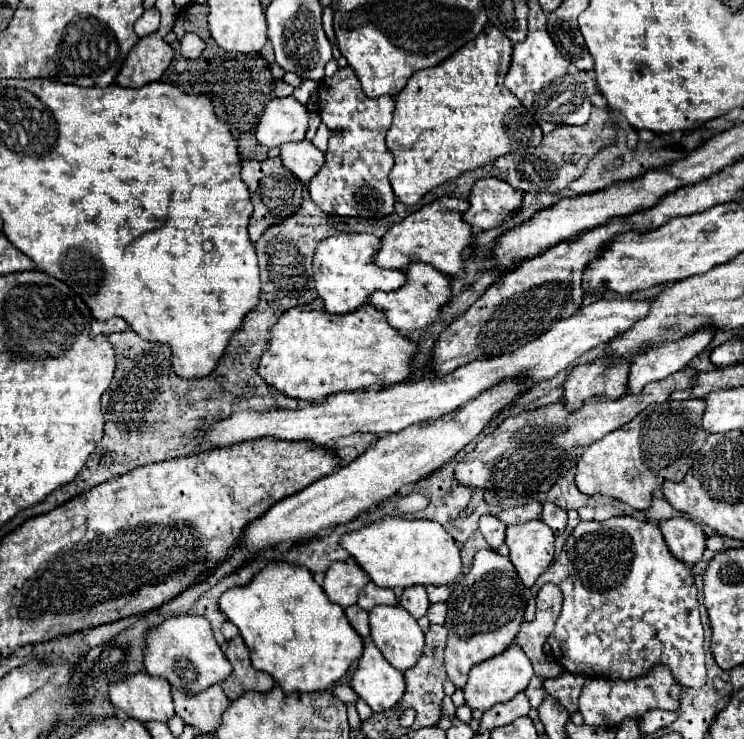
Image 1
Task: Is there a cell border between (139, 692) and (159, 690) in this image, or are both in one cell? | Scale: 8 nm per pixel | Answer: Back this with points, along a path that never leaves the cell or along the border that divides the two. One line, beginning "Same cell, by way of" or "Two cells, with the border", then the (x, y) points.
Same cell, by way of (149, 685)

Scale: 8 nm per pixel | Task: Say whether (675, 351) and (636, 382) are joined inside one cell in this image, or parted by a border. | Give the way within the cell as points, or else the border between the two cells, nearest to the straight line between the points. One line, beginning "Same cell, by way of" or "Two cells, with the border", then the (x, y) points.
Same cell, by way of (651, 375)

